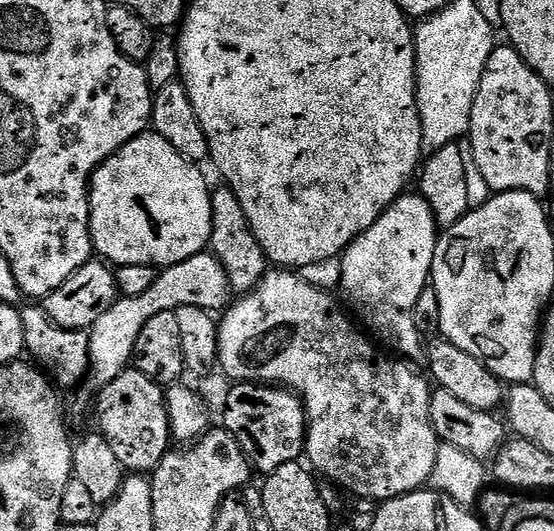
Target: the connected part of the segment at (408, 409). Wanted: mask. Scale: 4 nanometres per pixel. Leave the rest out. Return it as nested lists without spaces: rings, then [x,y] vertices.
[[[268,269],[258,286],[226,307],[223,322],[221,318],[218,323],[218,365],[221,370],[223,366],[232,383],[262,382],[296,391],[307,410],[305,458],[310,469],[340,491],[348,490],[359,498],[376,498],[376,503],[382,504],[430,483],[441,445],[429,416],[432,387],[426,377],[423,379],[411,367],[414,365],[410,361],[382,354],[366,338],[368,335],[351,323],[352,315],[335,303],[335,297],[334,293],[305,284],[290,269]]]

